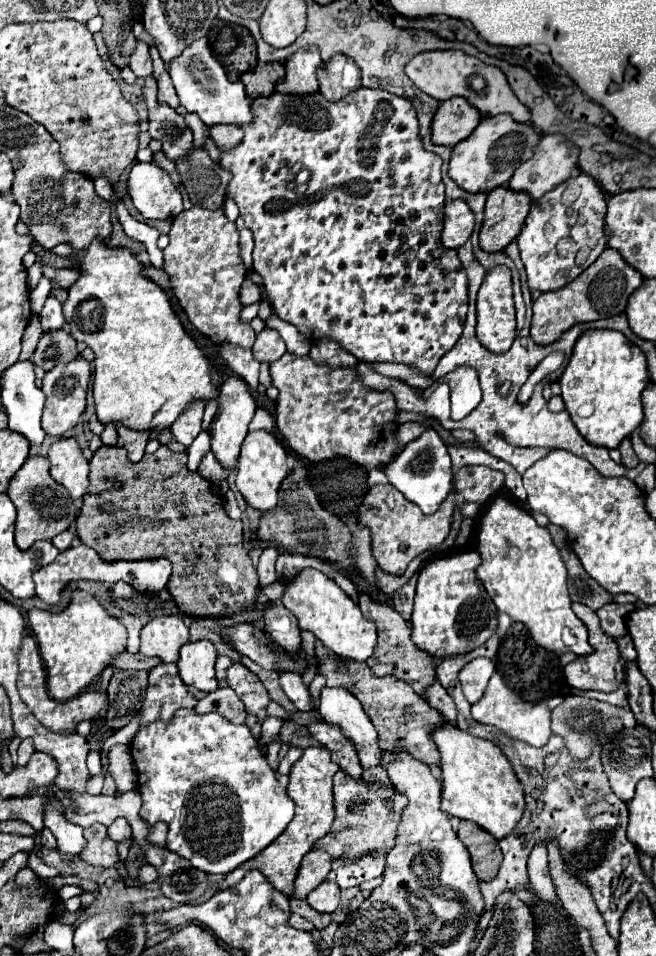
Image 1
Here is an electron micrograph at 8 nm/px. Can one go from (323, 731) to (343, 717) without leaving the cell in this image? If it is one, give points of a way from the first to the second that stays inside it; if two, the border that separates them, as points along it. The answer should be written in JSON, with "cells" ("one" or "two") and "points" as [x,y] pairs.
{"cells":"two","points":[[324,720],[329,722],[329,724],[339,727],[343,736],[346,736],[352,742],[357,751],[359,762],[364,769]]}

